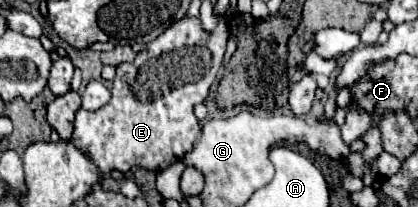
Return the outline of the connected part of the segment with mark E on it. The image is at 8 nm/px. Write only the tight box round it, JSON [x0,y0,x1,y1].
[72,17,228,179]

